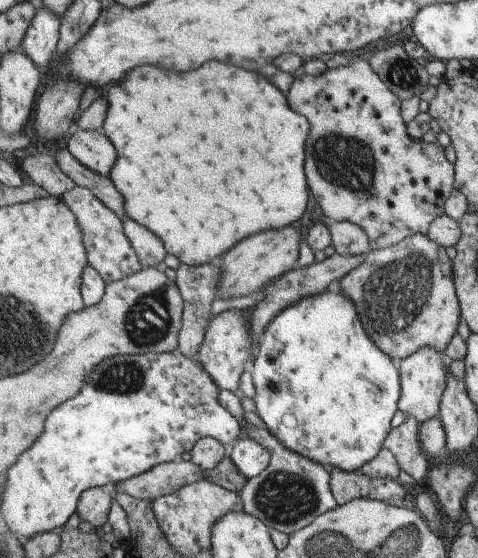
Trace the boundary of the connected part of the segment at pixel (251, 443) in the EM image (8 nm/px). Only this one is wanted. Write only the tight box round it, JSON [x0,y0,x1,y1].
[229,435,272,478]

